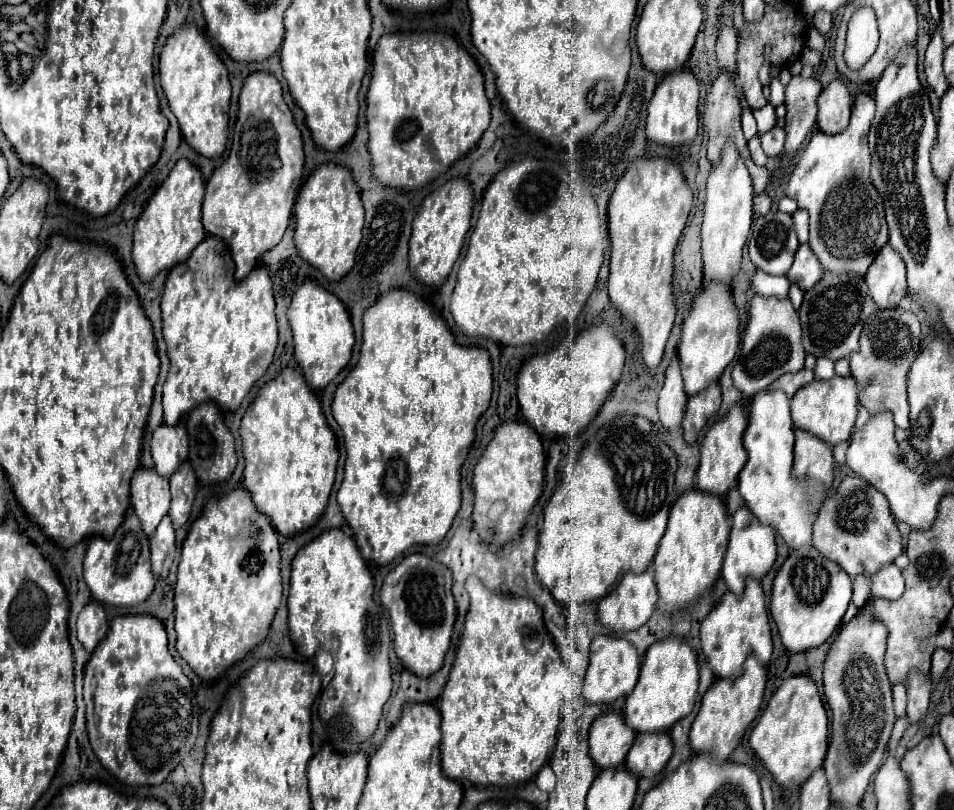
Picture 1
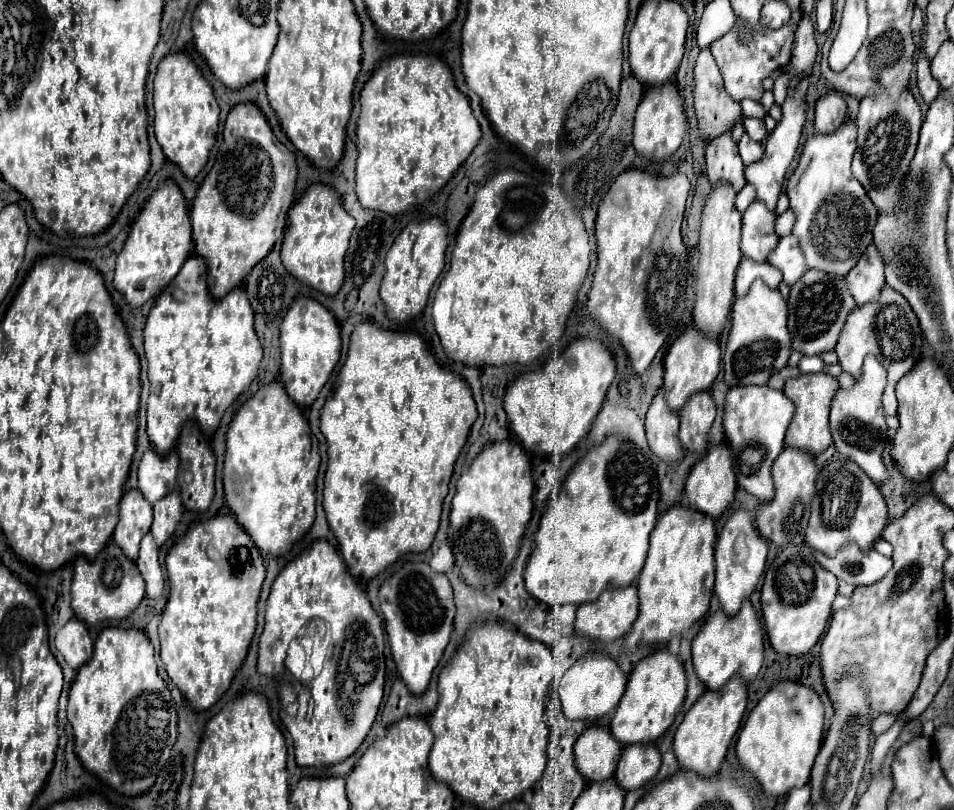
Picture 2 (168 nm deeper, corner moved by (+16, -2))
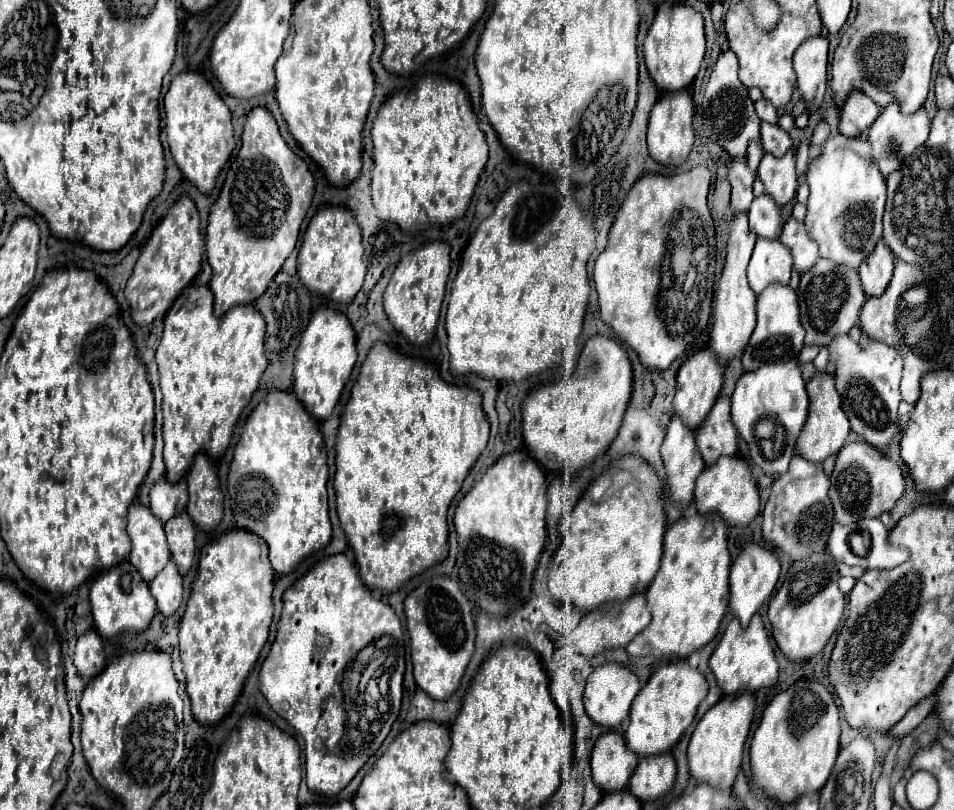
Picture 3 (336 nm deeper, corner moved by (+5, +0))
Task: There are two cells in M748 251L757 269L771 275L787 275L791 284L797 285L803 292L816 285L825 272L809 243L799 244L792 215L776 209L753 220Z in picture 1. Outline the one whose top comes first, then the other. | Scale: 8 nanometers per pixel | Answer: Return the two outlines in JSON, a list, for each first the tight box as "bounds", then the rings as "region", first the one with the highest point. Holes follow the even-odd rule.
[{"bounds":[748,209,798,275],"region":[[[774,209],[753,220],[748,251],[757,269],[787,275],[798,246],[792,215]]]},{"bounds":[787,243,825,292],"region":[[[809,243],[799,244],[794,261],[790,267],[787,277],[791,284],[800,287],[803,292],[812,288],[824,275],[825,269],[813,253]]]}]

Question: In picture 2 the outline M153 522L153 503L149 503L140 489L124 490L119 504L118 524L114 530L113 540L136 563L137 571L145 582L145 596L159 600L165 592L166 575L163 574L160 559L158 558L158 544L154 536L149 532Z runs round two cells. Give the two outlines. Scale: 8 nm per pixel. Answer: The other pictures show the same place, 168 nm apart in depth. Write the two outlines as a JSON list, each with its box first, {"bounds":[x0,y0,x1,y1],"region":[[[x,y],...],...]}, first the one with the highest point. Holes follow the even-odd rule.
[{"bounds":[113,489,153,562],"region":[[[140,489],[124,490],[119,504],[118,524],[113,540],[117,546],[136,562],[144,534],[153,522],[153,503],[149,503]]]},{"bounds":[136,532,166,600],"region":[[[146,532],[136,558],[137,571],[145,582],[145,596],[159,600],[165,592],[166,575],[163,574],[160,559],[158,558],[158,544],[151,532]]]}]

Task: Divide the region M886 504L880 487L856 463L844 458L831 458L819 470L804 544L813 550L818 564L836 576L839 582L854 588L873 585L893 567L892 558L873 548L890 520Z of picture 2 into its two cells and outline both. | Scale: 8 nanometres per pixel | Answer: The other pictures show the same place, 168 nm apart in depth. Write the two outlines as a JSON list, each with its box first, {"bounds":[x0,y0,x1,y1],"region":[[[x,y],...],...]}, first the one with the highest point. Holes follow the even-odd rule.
[{"bounds":[804,458,890,556],"region":[[[831,458],[819,470],[804,544],[826,556],[835,556],[849,545],[859,547],[862,552],[871,551],[890,520],[886,504],[880,487],[856,463],[844,458]]]},{"bounds":[813,545,893,588],"region":[[[849,545],[835,556],[826,556],[816,550],[813,553],[823,569],[836,576],[839,582],[848,583],[854,588],[879,582],[893,567],[893,559],[874,548],[862,552],[859,547]]]}]

